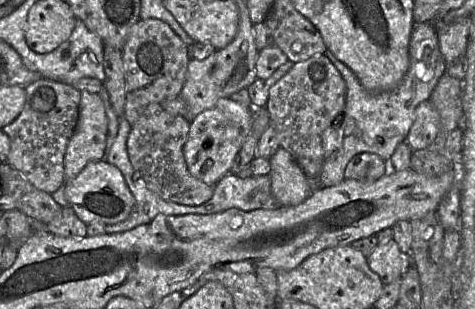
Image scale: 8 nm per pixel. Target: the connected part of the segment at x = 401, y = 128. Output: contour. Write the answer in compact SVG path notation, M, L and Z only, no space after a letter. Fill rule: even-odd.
M414 22L409 42L408 71L400 84L394 90L388 92L372 93L367 91L362 86L355 73L346 64L337 59L331 51L327 50L325 55L337 68L346 85L346 100L344 111L342 115L334 121L334 124L328 127L322 134L324 155L326 152L334 151L336 169L338 169L337 175L331 176L330 180L325 180L326 187L331 187L345 180L344 173L346 166L349 161L357 154L365 152L377 154L389 164L389 160L395 152L397 146L402 142L405 142L407 139L409 130L414 121L415 109L421 102L430 99L439 79L446 73L448 65L446 64L440 51L434 25L428 22Z

